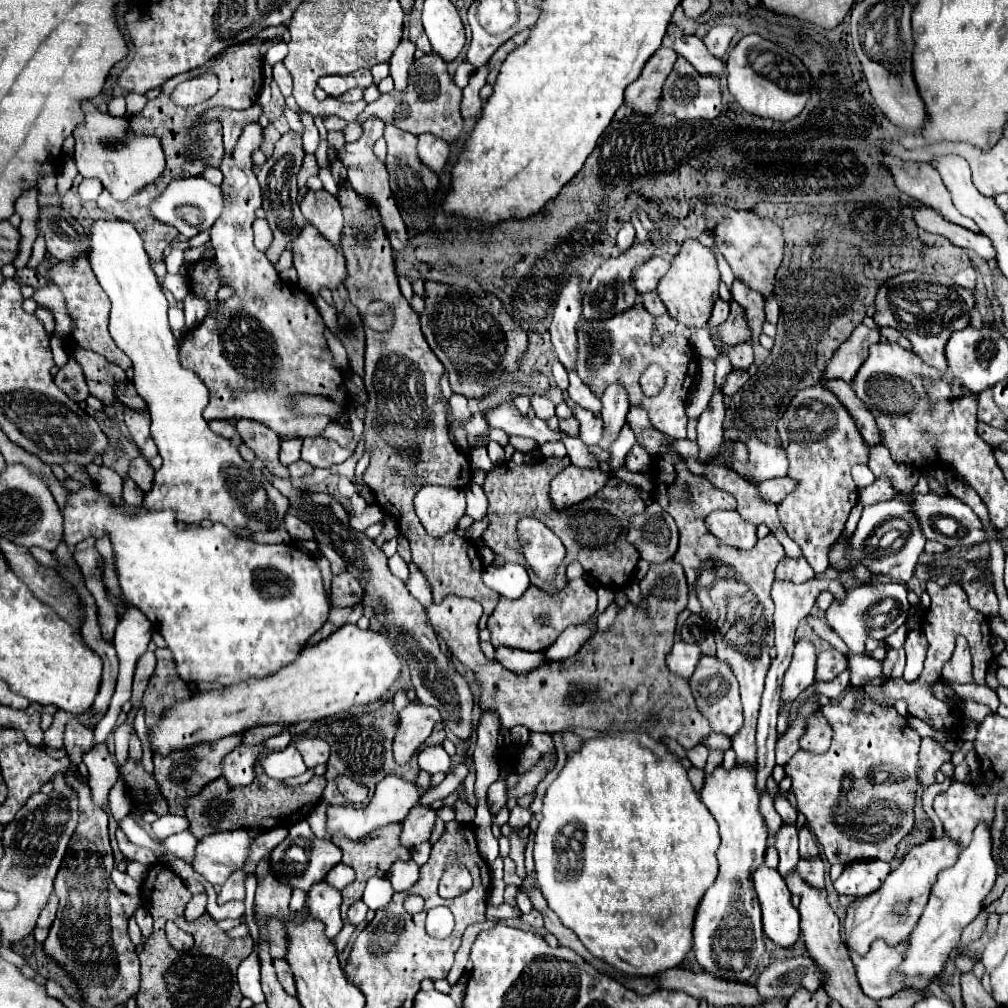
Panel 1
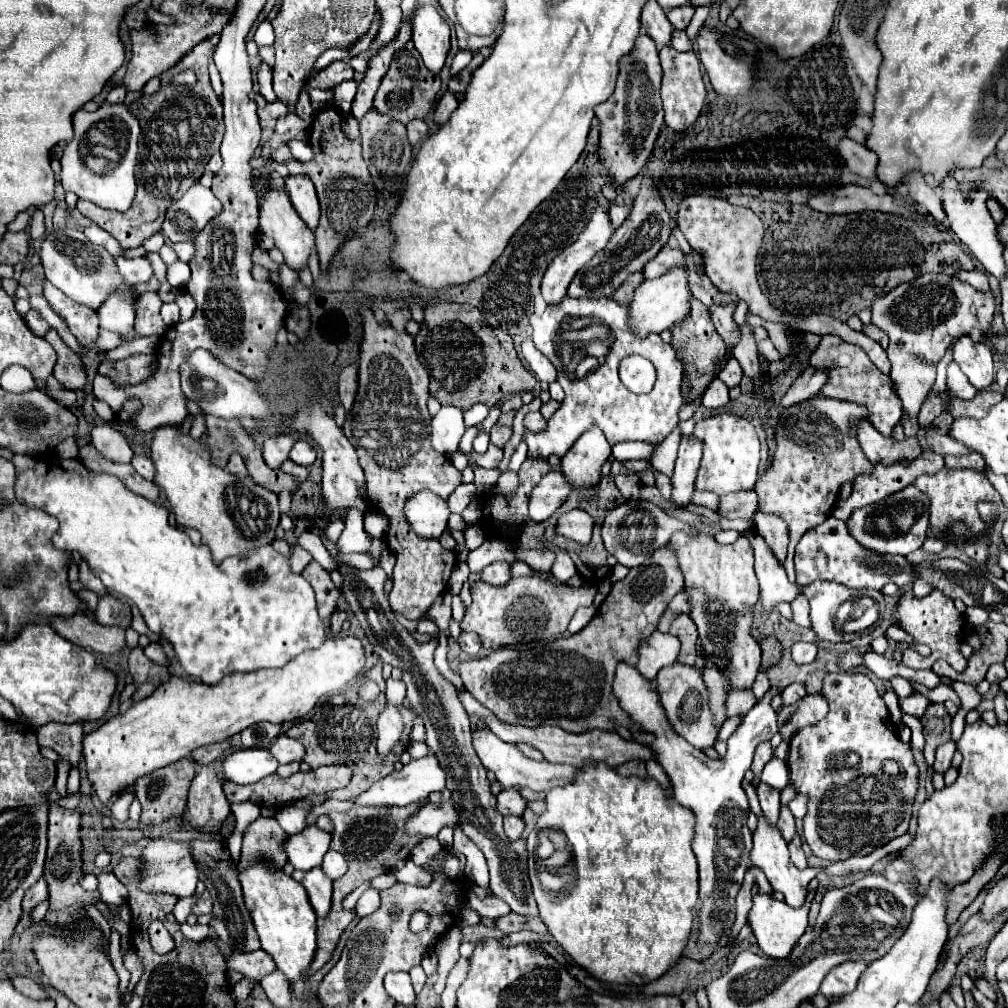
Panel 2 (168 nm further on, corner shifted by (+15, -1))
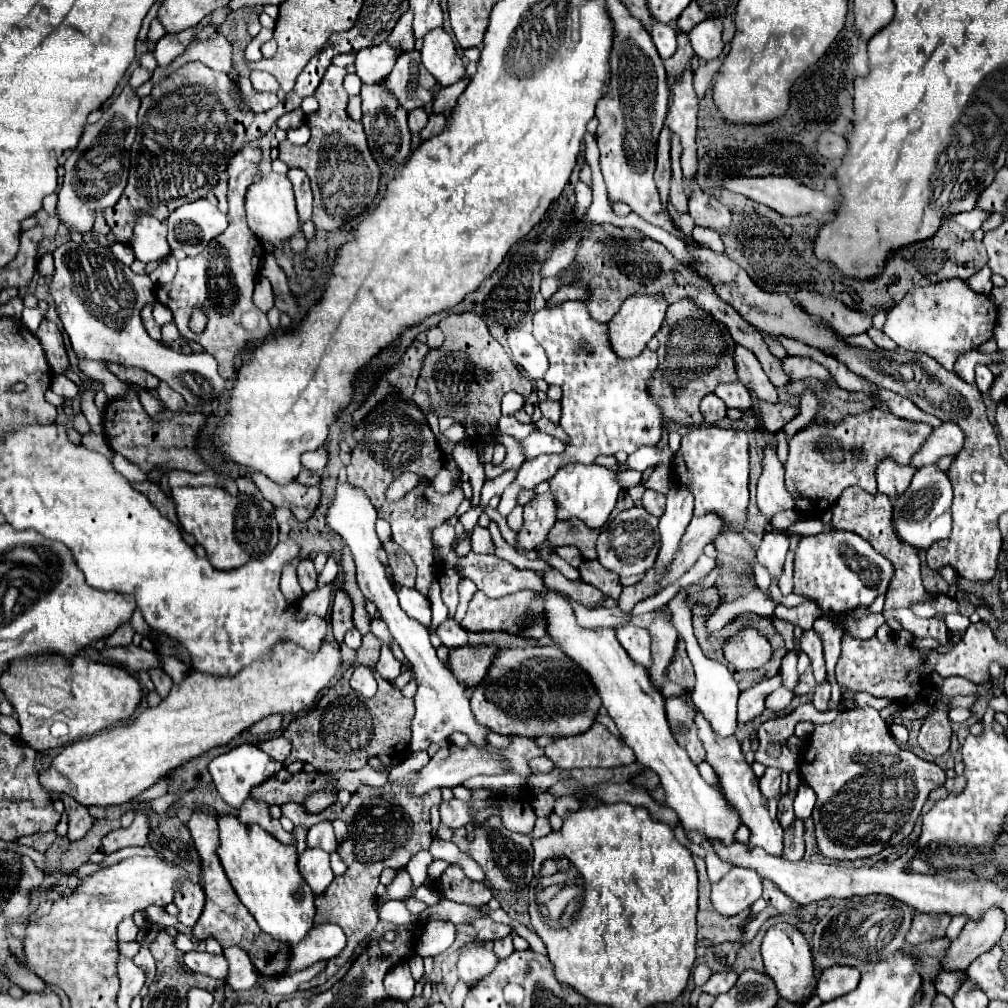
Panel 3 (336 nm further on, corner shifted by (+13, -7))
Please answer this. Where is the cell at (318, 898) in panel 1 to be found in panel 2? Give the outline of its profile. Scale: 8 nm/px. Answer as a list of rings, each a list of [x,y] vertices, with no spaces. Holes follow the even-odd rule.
[[[322,866],[312,868],[312,870],[294,870],[292,878],[298,880],[306,888],[316,916],[326,916],[330,912],[332,880],[324,874]]]

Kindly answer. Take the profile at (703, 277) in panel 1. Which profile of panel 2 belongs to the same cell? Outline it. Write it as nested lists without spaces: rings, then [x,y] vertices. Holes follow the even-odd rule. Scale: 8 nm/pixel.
[[[672,268],[668,274],[654,278],[654,280],[644,280],[636,290],[634,298],[628,306],[628,326],[636,336],[648,336],[648,334],[660,334],[668,330],[674,320],[684,320],[688,316],[688,298],[690,298],[690,288],[688,288],[688,272],[684,268]]]

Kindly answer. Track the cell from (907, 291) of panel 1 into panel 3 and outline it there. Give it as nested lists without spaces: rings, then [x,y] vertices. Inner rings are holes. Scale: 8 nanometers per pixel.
[[[942,280],[930,286],[916,286],[910,290],[886,316],[884,332],[908,352],[924,352],[936,358],[946,370],[952,370],[956,358],[978,348],[992,338],[998,316],[996,304],[982,294],[968,288],[964,280]]]

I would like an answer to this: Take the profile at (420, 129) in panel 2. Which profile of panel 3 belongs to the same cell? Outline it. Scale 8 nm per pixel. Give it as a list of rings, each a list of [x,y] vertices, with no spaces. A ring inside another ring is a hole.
[[[416,108],[408,114],[408,126],[410,126],[412,134],[420,134],[420,130],[426,126],[426,122],[428,122],[428,114],[424,108]]]

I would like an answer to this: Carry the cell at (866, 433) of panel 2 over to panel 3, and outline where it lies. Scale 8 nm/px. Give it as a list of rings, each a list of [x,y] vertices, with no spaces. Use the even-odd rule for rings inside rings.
[[[882,458],[878,462],[878,468],[876,468],[878,492],[886,494],[888,498],[900,496],[908,488],[914,472],[916,472],[916,468],[910,464],[898,466],[898,462],[894,462],[890,458]]]

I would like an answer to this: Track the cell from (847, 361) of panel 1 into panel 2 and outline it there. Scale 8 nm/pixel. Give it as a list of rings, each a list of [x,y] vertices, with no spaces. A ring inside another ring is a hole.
[[[806,368],[806,372],[800,374],[792,382],[792,386],[788,388],[788,392],[782,396],[780,404],[784,408],[800,404],[800,402],[816,396],[816,392],[820,392],[820,384],[824,384],[824,376],[820,376],[820,372],[812,372],[812,368]]]

